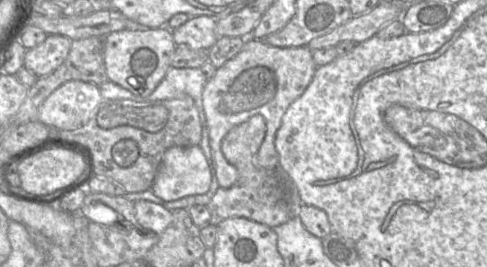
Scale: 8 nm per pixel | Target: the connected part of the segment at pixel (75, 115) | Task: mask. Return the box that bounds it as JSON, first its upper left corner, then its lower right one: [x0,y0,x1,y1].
[37,80,101,130]

